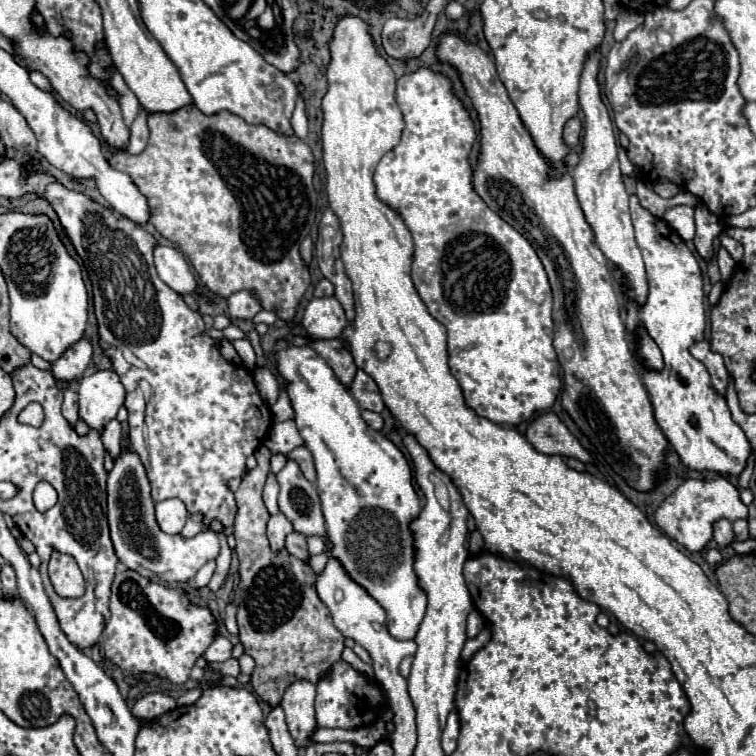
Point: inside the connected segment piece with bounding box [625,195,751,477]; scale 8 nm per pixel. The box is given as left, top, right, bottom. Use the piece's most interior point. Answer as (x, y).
(695, 419)

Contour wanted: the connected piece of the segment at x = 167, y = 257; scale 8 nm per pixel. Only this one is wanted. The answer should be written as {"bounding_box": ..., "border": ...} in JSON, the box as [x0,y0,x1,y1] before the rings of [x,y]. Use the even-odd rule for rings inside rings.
{"bounding_box":[155,245,197,295],"border":[[[159,245],[155,249],[155,265],[157,265],[159,277],[177,293],[181,295],[197,293],[197,281],[191,271],[191,265],[185,261],[185,257],[177,249]]]}

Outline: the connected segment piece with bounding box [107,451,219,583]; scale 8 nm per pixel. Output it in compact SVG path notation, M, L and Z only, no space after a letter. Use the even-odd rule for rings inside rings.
M123 453L115 465L113 471L109 473L107 479L107 501L109 501L109 511L107 511L107 519L109 519L109 529L111 529L111 541L115 547L115 553L119 557L119 561L123 565L127 565L133 571L147 571L149 577L157 577L161 581L167 583L185 583L189 579L195 577L195 573L211 559L215 559L219 555L219 541L217 535L213 531L201 531L199 535L195 535L193 539L183 539L181 535L167 535L159 529L157 521L155 521L155 503L151 499L151 487L145 475L145 469L141 465L141 459L135 453Z

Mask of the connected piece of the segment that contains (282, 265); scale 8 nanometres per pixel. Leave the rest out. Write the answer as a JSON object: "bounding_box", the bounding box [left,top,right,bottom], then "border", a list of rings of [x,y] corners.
{"bounding_box":[109,105,317,321],"border":[[[195,105],[179,109],[179,111],[171,113],[171,115],[165,115],[165,113],[153,113],[153,115],[149,115],[149,131],[151,131],[151,139],[149,139],[149,143],[147,143],[147,147],[145,147],[143,153],[139,153],[139,155],[113,155],[109,159],[109,163],[117,171],[127,173],[135,181],[135,185],[139,187],[139,191],[149,197],[149,207],[153,209],[151,223],[155,225],[155,229],[163,237],[167,237],[169,241],[179,243],[181,251],[189,255],[191,265],[195,267],[195,271],[199,273],[201,283],[209,291],[213,291],[213,293],[217,293],[221,297],[229,297],[235,291],[251,289],[261,299],[263,309],[275,311],[283,321],[291,321],[293,315],[295,315],[295,311],[297,311],[297,305],[299,305],[303,293],[307,291],[307,287],[311,283],[309,269],[303,265],[301,255],[299,255],[299,245],[309,235],[309,231],[311,231],[311,227],[315,223],[315,205],[317,205],[317,193],[313,189],[315,167],[313,167],[313,153],[311,153],[309,145],[305,141],[301,141],[299,137],[277,135],[271,129],[267,129],[265,125],[247,125],[241,117],[231,115],[227,111],[221,111],[221,113],[213,115],[213,117],[207,117]]]}

